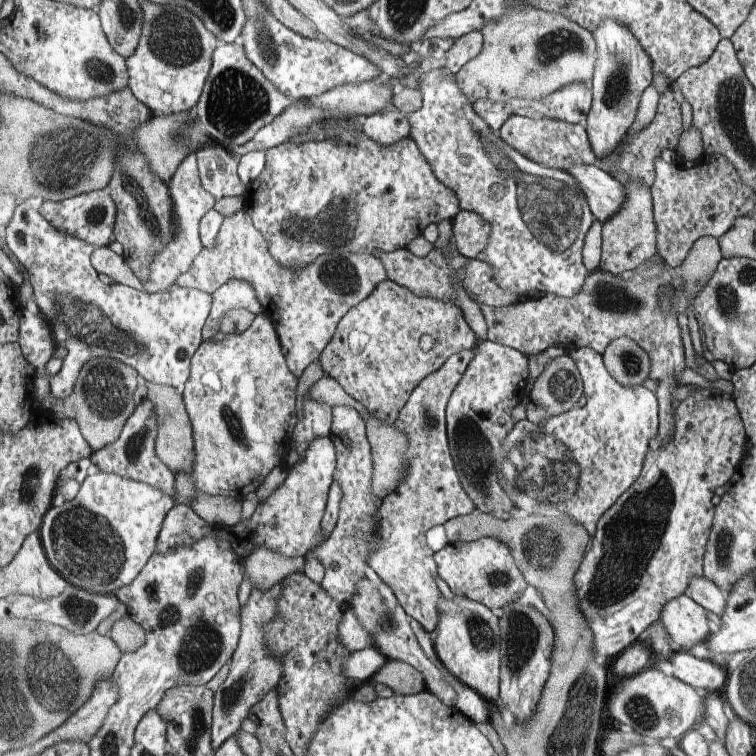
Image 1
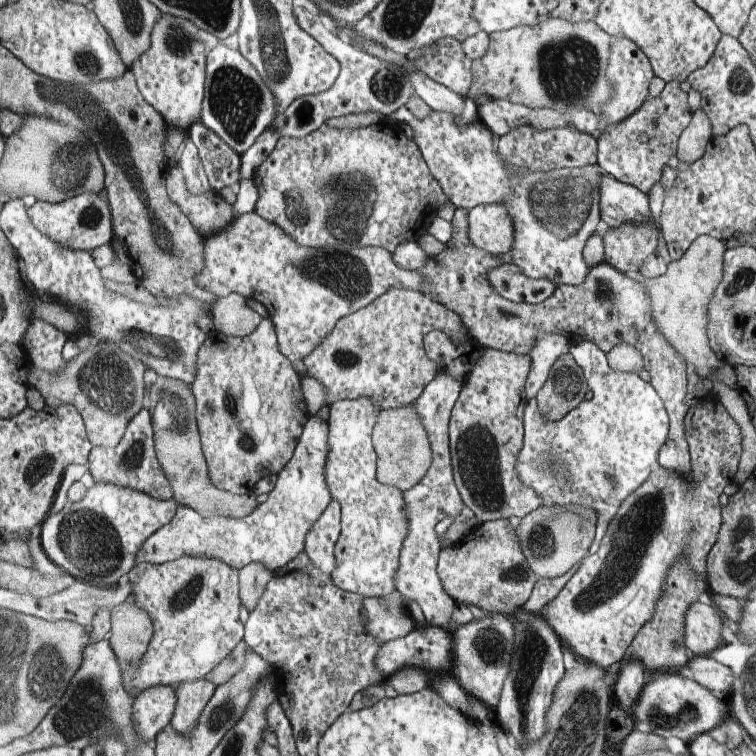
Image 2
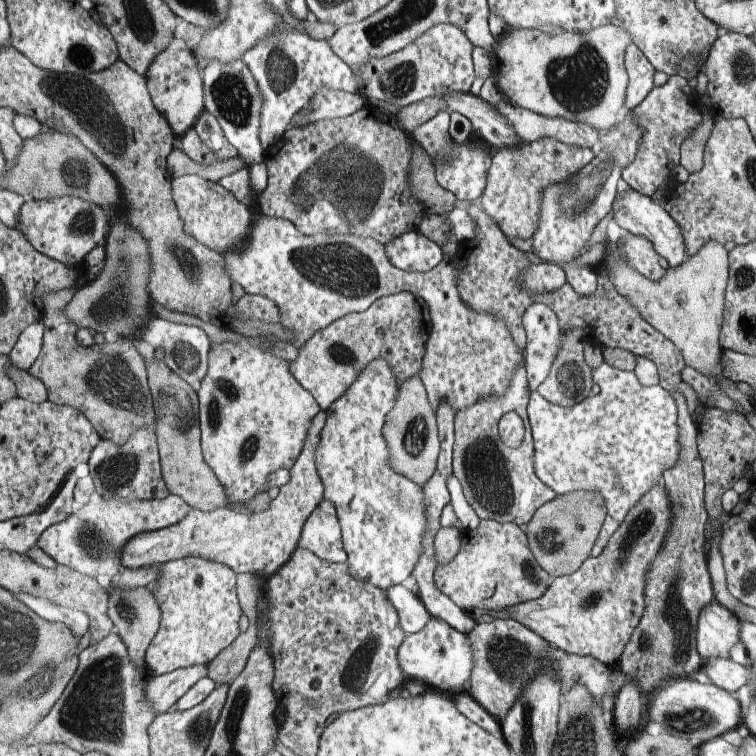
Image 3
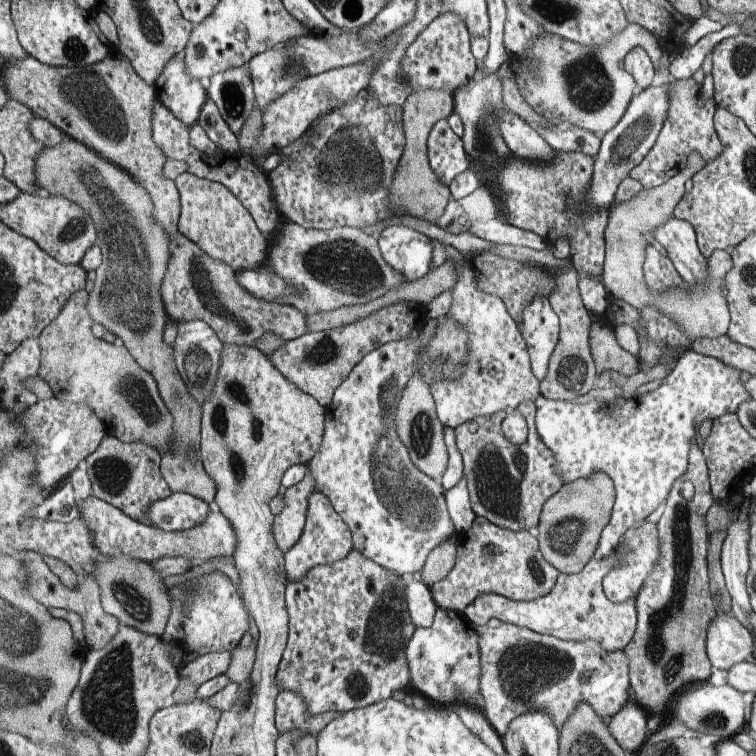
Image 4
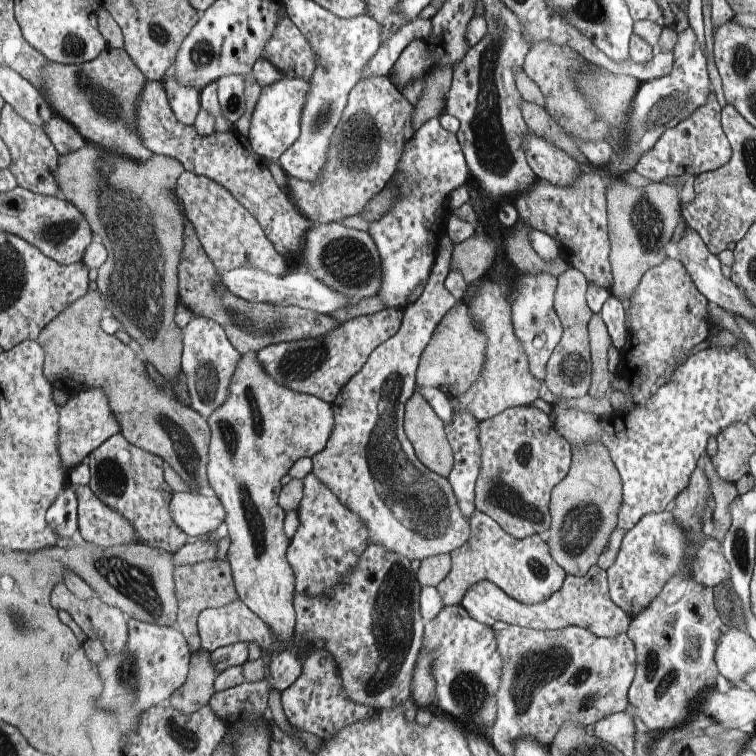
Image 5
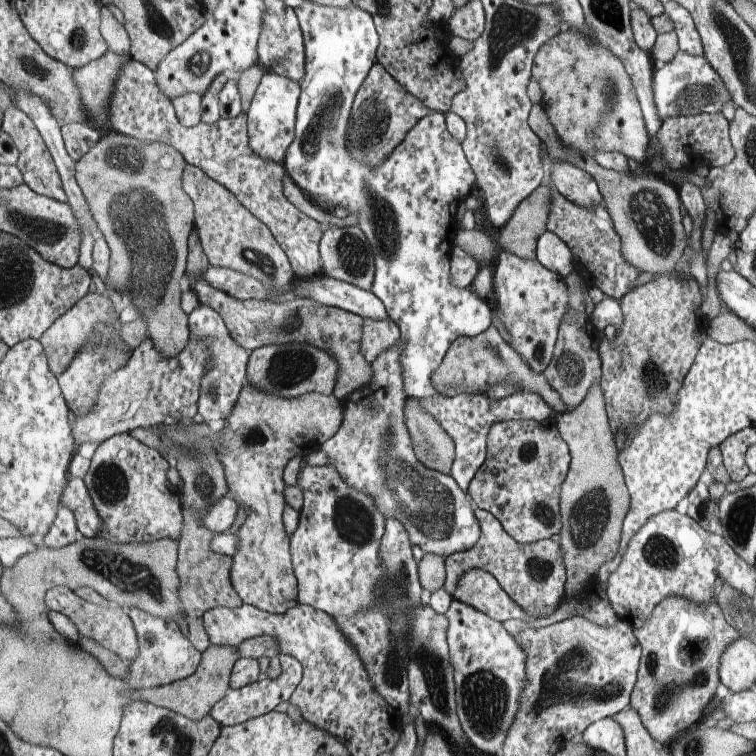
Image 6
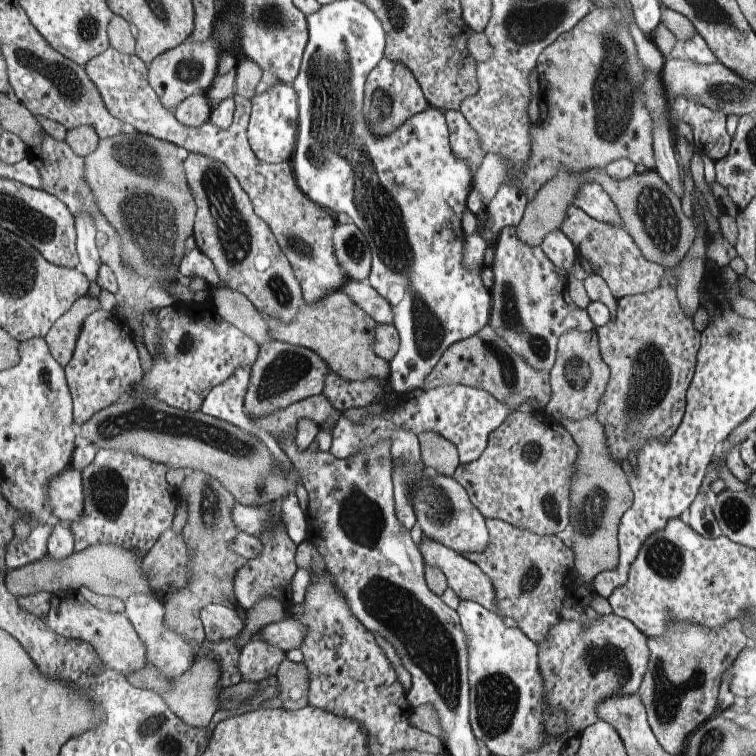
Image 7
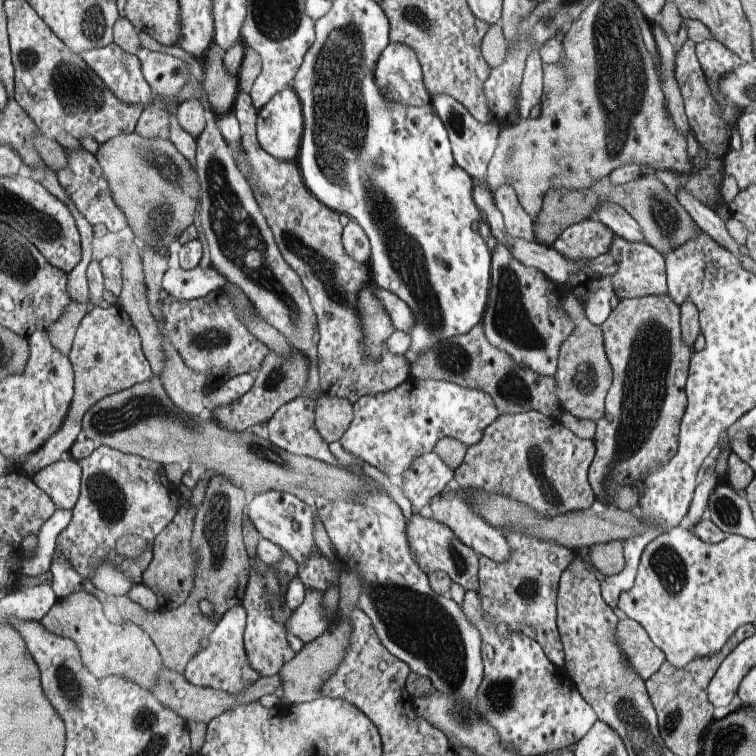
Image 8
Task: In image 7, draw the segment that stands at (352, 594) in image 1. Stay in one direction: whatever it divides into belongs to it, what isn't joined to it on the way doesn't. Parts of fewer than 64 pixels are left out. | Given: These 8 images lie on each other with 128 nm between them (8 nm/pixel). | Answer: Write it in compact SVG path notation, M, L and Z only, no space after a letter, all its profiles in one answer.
M433 474L414 487L418 524L425 537L442 542L460 553L485 552L491 542L486 516L473 504L465 487L453 476Z

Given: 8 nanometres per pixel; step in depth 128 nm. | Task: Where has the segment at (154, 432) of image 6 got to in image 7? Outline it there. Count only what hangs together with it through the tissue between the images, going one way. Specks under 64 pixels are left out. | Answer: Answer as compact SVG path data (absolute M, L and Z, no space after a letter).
M205 471L187 472L184 486L179 490L187 503L188 523L183 530L191 551L189 584L170 600L165 600L165 626L176 630L187 642L204 643L206 632L200 617L202 608L215 603L231 609L239 608L235 585L239 571L250 561L236 551L234 545L242 533L234 521L233 511L238 500L218 478Z

